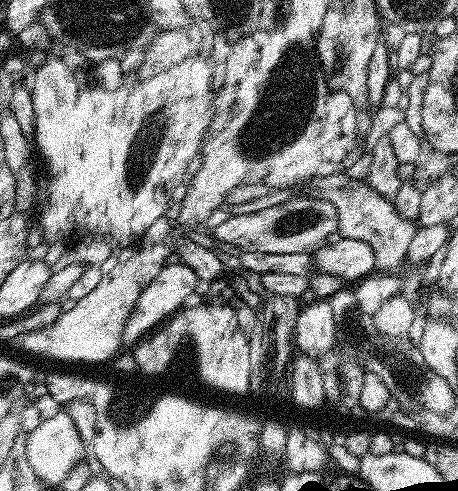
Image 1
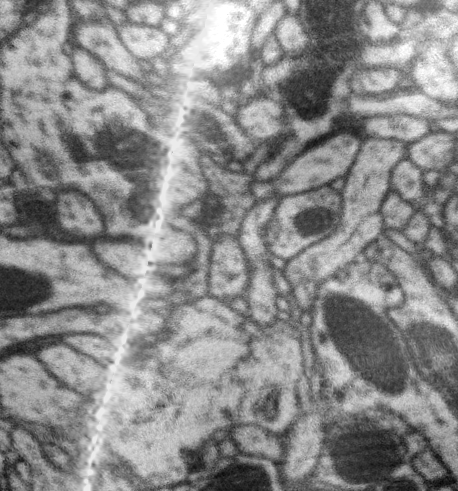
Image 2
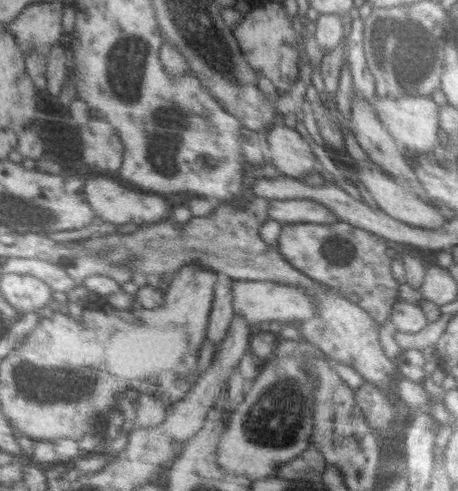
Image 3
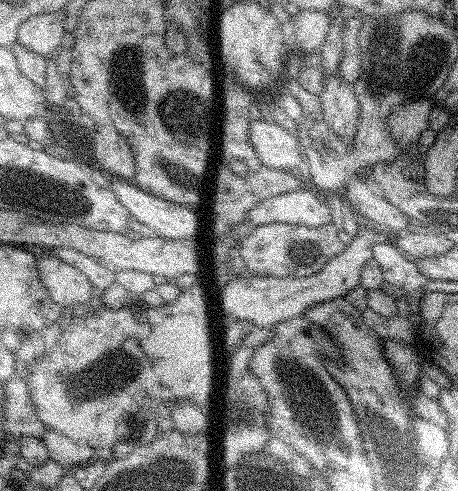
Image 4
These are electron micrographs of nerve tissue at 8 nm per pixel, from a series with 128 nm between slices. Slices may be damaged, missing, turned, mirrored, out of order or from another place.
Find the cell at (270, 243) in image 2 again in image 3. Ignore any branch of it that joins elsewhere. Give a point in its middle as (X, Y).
(342, 256)

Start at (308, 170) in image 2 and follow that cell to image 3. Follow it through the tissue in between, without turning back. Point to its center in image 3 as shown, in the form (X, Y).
(306, 211)

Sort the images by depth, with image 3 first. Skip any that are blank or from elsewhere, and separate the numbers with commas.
3, 4, 2, 1

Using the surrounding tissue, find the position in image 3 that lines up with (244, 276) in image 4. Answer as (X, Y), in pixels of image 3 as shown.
(277, 272)

